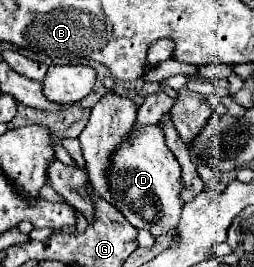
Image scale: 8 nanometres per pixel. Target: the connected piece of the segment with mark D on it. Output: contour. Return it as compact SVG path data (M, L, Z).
M145 126L131 144L127 140L121 144L121 148L111 158L109 182L117 208L135 228L145 228L153 236L177 236L183 210L181 192L185 184L181 178L181 166L167 148L163 130L159 126Z

